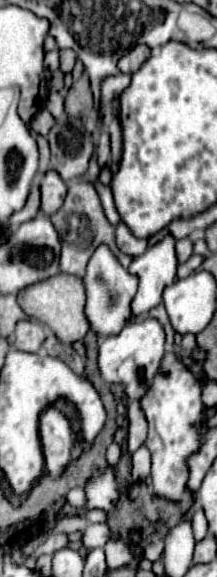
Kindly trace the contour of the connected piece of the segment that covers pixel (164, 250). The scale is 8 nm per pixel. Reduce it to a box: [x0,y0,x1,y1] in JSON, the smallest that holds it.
[128,235,176,317]

